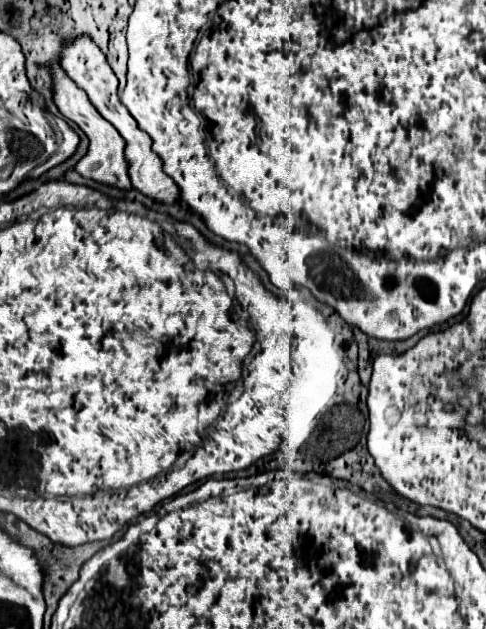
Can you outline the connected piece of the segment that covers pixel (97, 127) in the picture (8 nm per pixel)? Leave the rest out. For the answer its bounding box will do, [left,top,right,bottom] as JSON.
[52,66,134,190]

